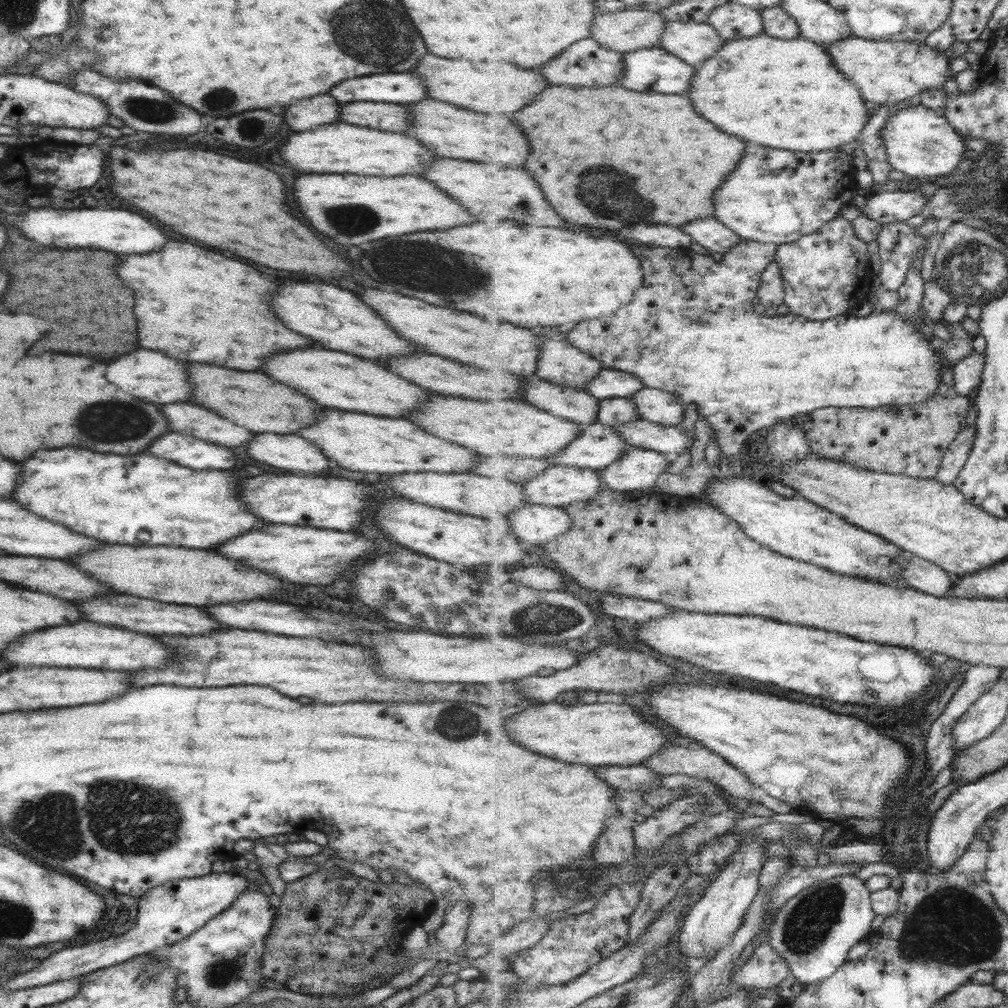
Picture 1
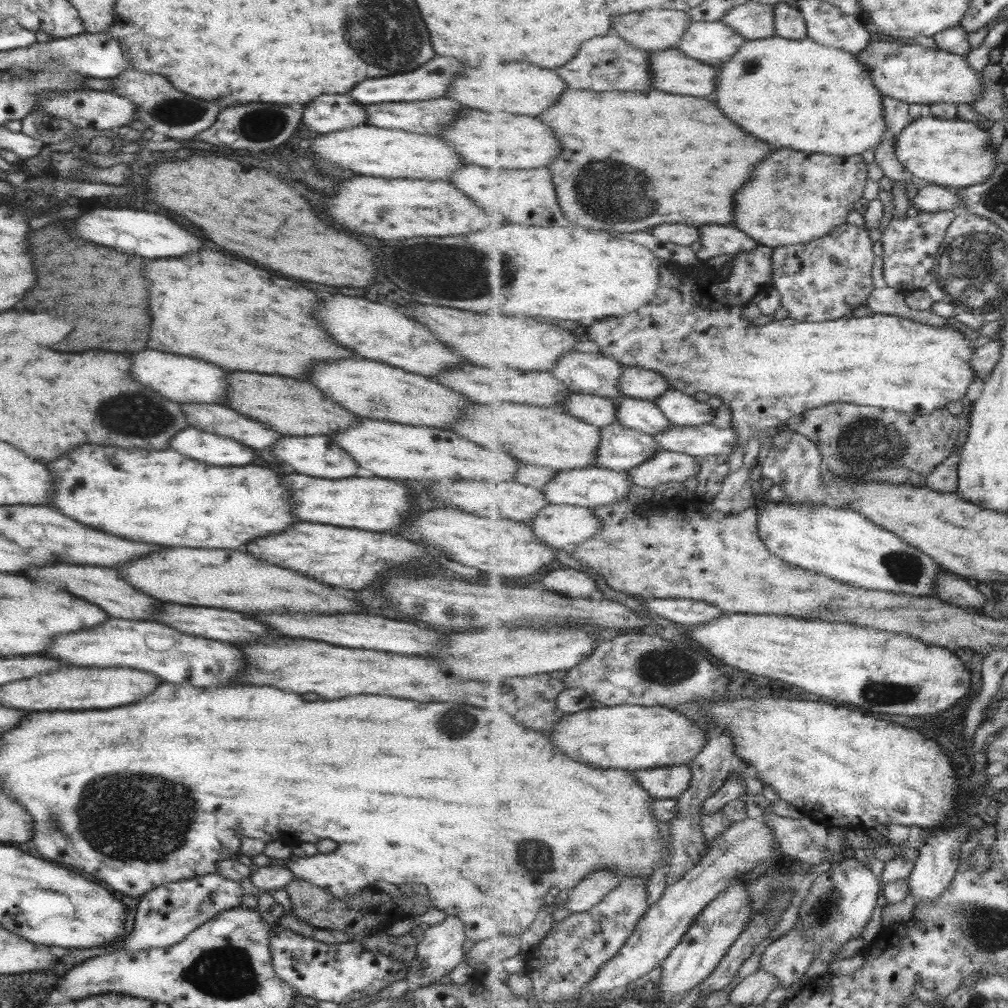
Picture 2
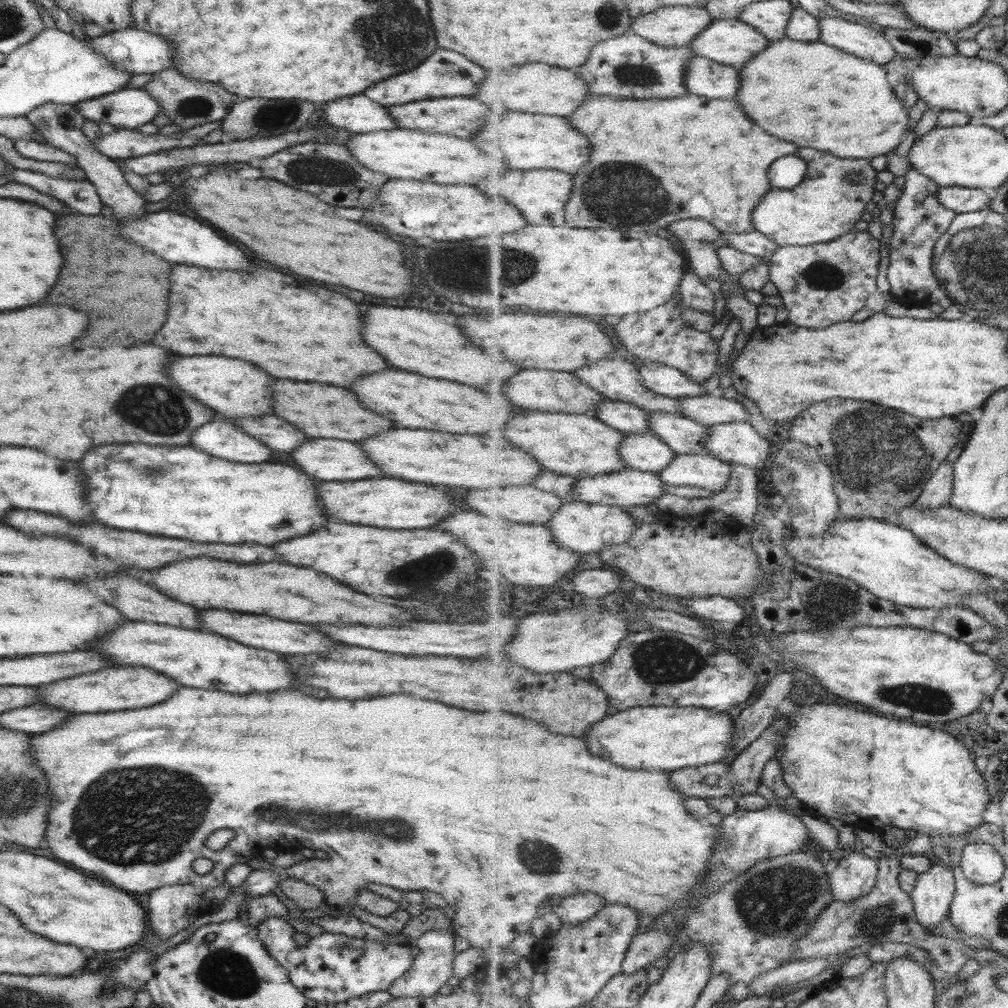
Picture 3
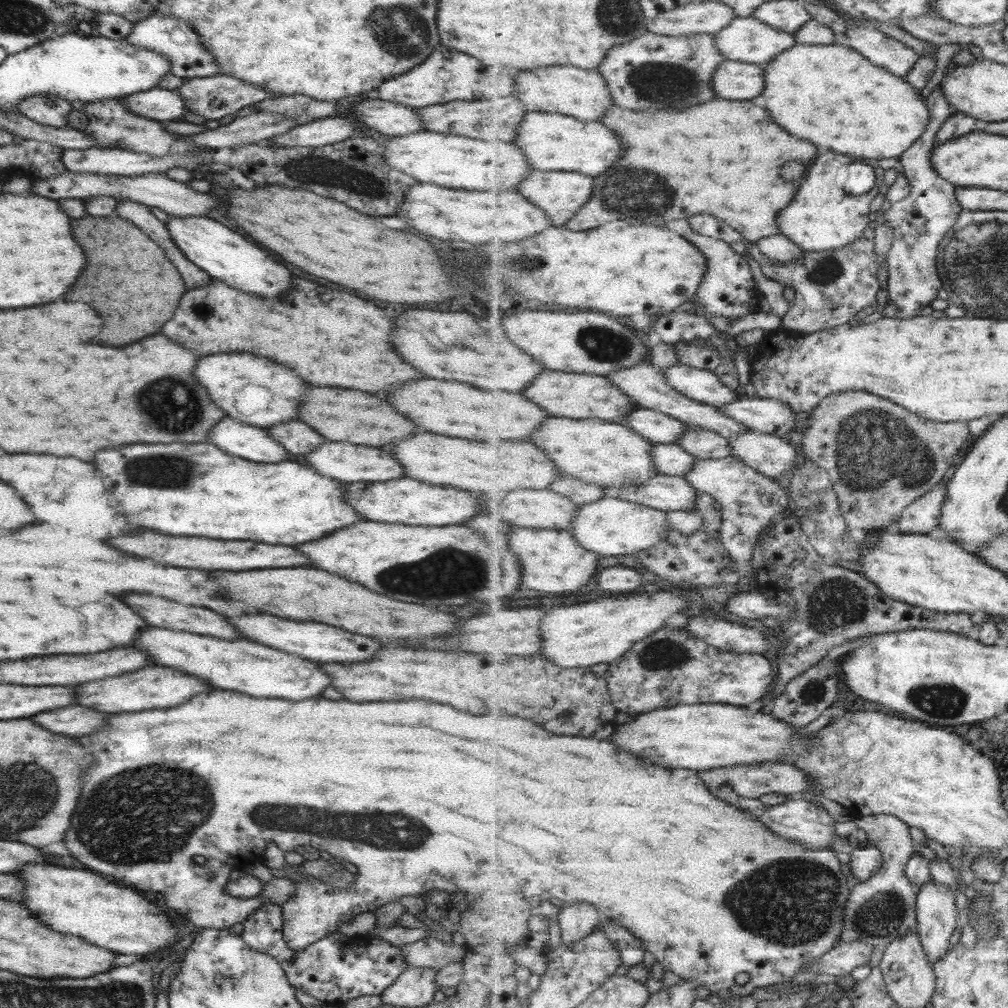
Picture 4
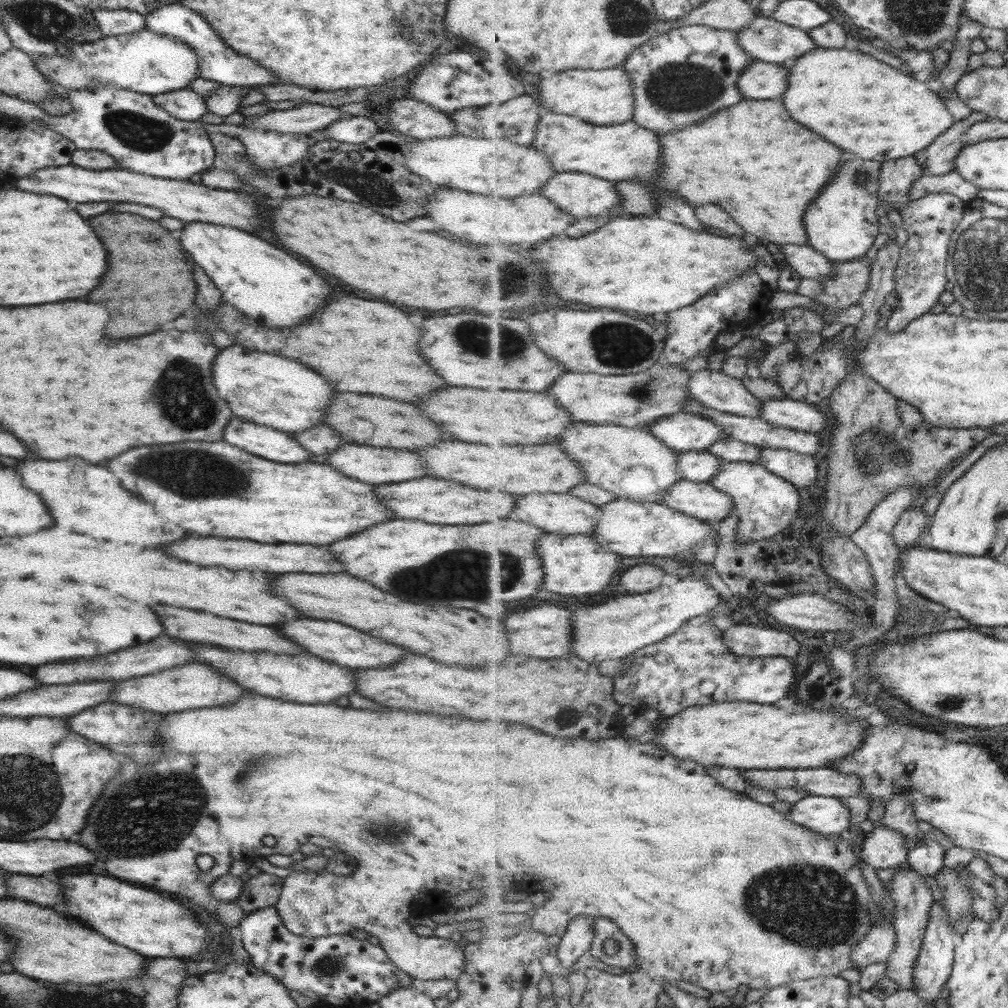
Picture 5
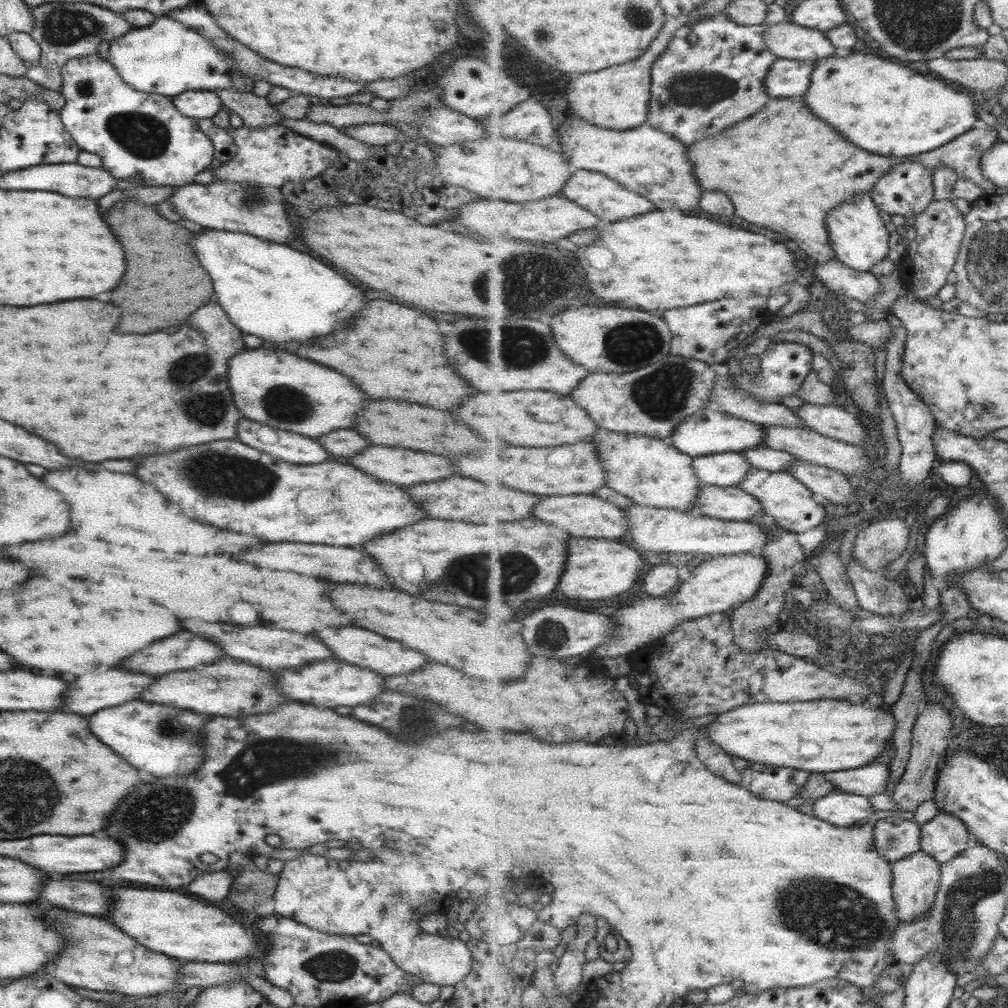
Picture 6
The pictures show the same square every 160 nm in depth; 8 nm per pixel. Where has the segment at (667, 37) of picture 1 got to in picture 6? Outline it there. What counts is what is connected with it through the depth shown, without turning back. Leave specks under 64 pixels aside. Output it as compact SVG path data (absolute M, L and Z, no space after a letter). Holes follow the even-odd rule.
M765 20L763 25L767 25L765 46L780 59L817 61L837 54L837 47L825 31L785 20L776 24L768 24Z

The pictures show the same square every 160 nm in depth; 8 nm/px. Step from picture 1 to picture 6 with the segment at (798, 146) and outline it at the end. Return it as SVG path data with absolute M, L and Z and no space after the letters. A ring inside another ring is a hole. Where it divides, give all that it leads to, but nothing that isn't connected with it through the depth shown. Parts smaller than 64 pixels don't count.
M852 52L844 58L835 55L817 60L816 66L811 88L802 98L805 105L819 118L835 126L855 146L873 154L900 158L931 152L953 142L957 136L969 133L980 122L975 108L984 100L978 94L962 94L956 84L936 75L931 79L921 76L900 61L888 61L881 56Z

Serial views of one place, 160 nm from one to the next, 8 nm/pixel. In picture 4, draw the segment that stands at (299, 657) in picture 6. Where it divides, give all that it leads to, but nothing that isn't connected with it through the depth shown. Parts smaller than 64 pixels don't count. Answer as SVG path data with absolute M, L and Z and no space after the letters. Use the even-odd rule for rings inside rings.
M123 594L117 596L121 602L125 602L129 608L133 608L133 612L137 612L145 624L149 626L157 626L157 628L169 628L169 630L183 630L183 632L193 632L193 634L201 634L201 636L213 636L213 638L221 638L221 640L235 640L239 638L237 632L223 620L223 616L205 610L205 608L197 608L197 606L183 606L183 604L175 604L171 600L163 600L159 596L147 596L147 594Z

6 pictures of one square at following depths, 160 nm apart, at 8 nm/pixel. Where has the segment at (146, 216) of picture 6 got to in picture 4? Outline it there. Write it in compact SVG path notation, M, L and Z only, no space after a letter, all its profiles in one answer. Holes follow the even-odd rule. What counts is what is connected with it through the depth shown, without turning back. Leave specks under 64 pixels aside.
M115 213L103 217L83 215L79 220L71 220L69 228L73 240L83 250L85 266L69 292L61 298L71 302L83 300L101 316L101 336L97 336L97 340L101 340L101 344L123 346L129 344L129 340L135 342L159 332L161 324L173 314L183 292L177 270L167 262L159 247Z

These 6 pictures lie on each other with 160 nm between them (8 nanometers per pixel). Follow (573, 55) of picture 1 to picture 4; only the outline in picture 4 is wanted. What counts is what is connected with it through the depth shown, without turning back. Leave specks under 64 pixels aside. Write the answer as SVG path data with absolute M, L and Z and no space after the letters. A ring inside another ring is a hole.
M647 32L643 36L630 40L625 44L613 47L597 69L603 74L609 91L615 99L615 105L636 111L681 110L702 105L709 100L719 98L713 89L713 78L721 63L727 61L721 54L713 34L693 34L690 36L665 36Z

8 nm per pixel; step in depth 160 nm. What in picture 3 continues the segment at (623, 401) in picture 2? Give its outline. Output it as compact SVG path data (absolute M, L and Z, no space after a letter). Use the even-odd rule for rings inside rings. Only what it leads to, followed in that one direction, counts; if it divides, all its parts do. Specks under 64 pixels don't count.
M648 411L650 430L666 442L677 454L709 455L706 442L709 426L703 426L677 413Z

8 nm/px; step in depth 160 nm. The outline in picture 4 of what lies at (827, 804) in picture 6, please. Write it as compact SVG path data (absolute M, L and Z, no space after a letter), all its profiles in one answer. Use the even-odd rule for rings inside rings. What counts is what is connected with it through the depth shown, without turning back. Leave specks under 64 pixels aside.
M809 798L789 799L783 804L768 805L766 809L762 810L761 814L755 815L754 819L764 822L773 833L777 833L781 838L802 844L805 848L825 849L830 847L836 838L835 820L831 817L831 814L825 808L811 803Z

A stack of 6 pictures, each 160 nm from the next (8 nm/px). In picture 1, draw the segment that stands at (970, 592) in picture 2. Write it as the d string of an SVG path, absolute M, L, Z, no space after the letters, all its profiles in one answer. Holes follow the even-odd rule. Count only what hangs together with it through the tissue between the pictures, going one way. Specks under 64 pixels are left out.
M909 553L909 564L905 566L901 579L914 590L932 596L947 598L955 592L955 584L949 580L947 571L913 553Z

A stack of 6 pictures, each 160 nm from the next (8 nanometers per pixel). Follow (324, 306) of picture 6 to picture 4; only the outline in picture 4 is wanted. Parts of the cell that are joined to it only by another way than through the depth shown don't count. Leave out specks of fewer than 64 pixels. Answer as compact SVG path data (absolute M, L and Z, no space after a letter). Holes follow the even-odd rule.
M170 216L164 225L169 238L183 252L183 256L211 278L217 278L231 288L269 298L279 296L285 288L289 288L289 270L277 264L267 252L249 244L245 238L227 230L219 222L203 216Z

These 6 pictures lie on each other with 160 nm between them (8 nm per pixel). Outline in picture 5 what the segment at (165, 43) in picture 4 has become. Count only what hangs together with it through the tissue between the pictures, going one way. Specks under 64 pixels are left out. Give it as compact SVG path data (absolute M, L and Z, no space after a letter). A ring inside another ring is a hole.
M178 2L161 5L145 15L144 28L155 34L174 38L188 46L196 56L198 64L197 77L201 79L217 83L217 85L247 87L250 89L257 86L281 84L281 81L275 82L275 80L279 79L273 74L269 74L263 68L259 68L257 64L249 62L249 58L235 56L235 52L231 52L217 36L213 36L213 30L203 22L203 18L199 18L197 14L193 14L189 8L185 8Z

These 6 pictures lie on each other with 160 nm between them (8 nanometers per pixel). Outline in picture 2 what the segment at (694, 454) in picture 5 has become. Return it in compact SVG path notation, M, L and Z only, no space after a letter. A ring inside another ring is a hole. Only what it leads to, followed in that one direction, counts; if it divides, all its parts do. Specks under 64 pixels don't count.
M621 423L601 427L600 431L602 439L596 452L595 467L628 471L663 449L653 435Z

